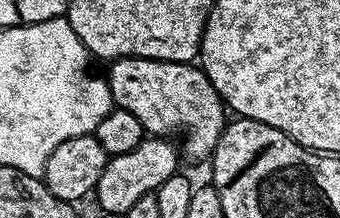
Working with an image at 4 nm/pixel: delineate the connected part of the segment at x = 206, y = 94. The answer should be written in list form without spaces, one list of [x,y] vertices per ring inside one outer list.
[[[120,57],[110,64],[105,78],[111,87],[114,106],[133,113],[137,121],[151,133],[187,131],[187,151],[195,159],[206,160],[223,135],[225,104],[213,89],[202,66],[156,59]]]

